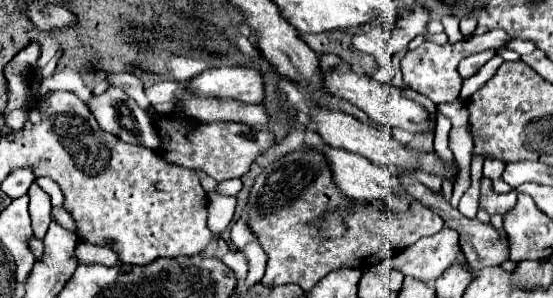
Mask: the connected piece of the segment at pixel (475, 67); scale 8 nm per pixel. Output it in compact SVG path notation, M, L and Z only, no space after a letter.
M486 49L486 51L482 51L482 53L476 53L476 55L466 57L466 59L460 63L458 73L460 73L464 79L476 75L476 73L482 69L482 65L486 65L486 63L488 63L496 53L498 53L496 49Z

